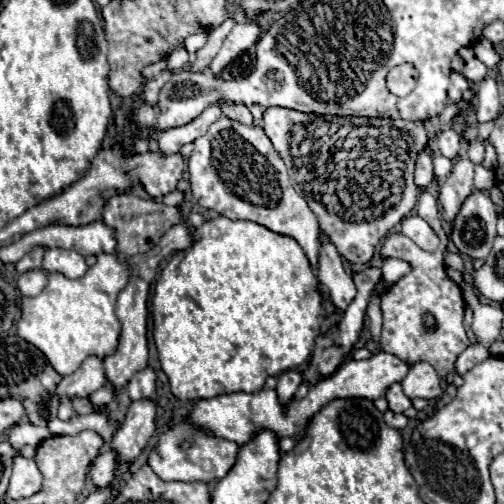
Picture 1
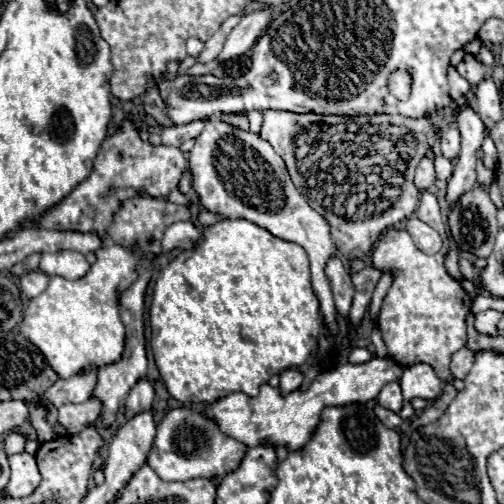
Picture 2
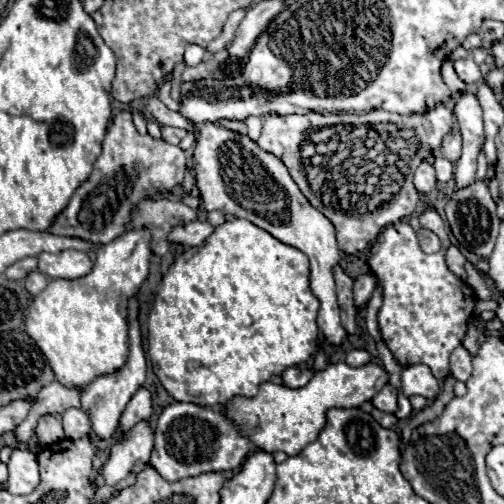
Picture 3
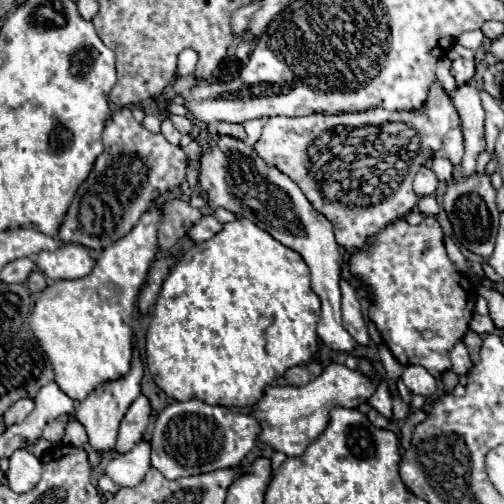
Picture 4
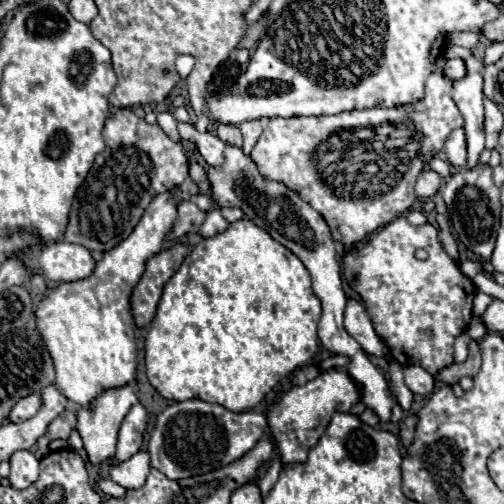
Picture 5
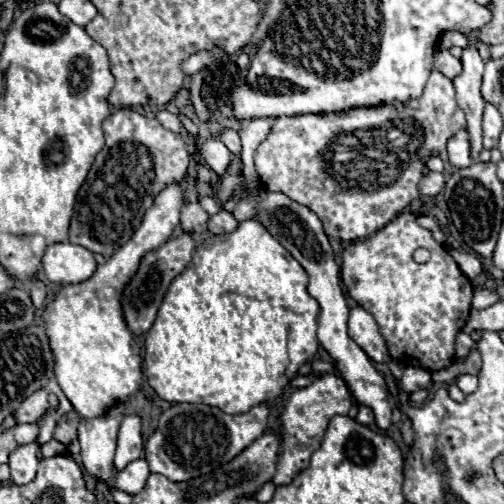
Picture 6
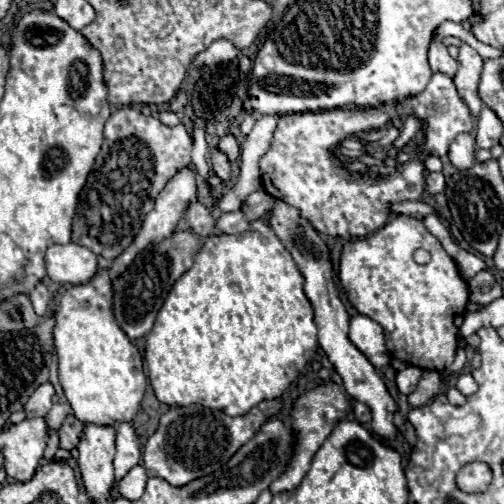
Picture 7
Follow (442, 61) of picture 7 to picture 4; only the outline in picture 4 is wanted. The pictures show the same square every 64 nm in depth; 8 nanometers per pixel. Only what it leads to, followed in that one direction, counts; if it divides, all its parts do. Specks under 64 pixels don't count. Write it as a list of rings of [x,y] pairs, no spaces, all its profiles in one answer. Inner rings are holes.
[[[458,58],[458,60],[452,62],[450,74],[456,78],[458,84],[464,84],[464,80],[472,80],[474,78],[474,62]]]

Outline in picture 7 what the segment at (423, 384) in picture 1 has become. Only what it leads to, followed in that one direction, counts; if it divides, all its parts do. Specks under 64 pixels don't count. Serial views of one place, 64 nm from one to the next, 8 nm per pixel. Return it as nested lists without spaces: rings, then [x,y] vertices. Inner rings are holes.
[[[408,366],[408,368],[404,368],[402,372],[398,372],[398,374],[396,374],[398,390],[400,390],[402,394],[410,394],[410,392],[414,392],[420,374],[422,374],[422,370],[416,368],[416,366]]]

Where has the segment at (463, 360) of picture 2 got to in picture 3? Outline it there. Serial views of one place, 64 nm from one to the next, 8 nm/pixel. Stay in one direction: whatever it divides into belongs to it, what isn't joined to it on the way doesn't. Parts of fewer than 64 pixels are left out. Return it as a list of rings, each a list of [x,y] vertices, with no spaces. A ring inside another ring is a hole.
[[[458,346],[452,354],[450,354],[450,374],[460,380],[460,382],[466,382],[468,376],[472,372],[472,356],[468,354],[466,348]]]

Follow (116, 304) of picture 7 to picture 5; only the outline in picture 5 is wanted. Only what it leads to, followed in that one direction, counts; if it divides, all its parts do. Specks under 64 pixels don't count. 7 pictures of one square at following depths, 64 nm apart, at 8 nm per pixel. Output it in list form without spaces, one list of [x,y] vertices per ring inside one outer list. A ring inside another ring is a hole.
[[[176,242],[168,250],[154,254],[146,262],[146,270],[130,296],[130,310],[134,316],[134,324],[138,328],[146,328],[152,322],[166,282],[182,266],[188,252],[188,242]]]

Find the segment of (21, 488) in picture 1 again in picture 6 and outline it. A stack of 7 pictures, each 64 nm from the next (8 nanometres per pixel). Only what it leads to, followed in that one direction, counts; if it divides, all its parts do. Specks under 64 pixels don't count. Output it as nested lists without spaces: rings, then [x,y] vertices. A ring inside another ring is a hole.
[[[38,440],[30,444],[22,444],[10,452],[8,466],[10,466],[10,478],[14,484],[22,486],[34,480],[36,468],[38,468],[38,452],[40,452]]]

